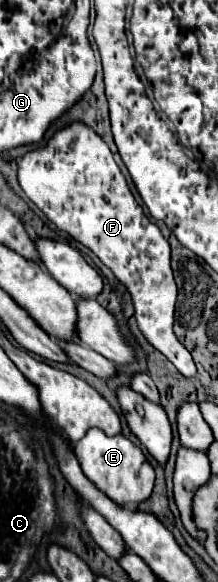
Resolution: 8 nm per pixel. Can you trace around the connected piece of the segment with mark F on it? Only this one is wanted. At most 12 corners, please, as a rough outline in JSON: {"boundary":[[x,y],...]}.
{"boundary":[[73,123],[19,159],[49,221],[133,297],[143,335],[181,375],[169,243],[105,141]]}

